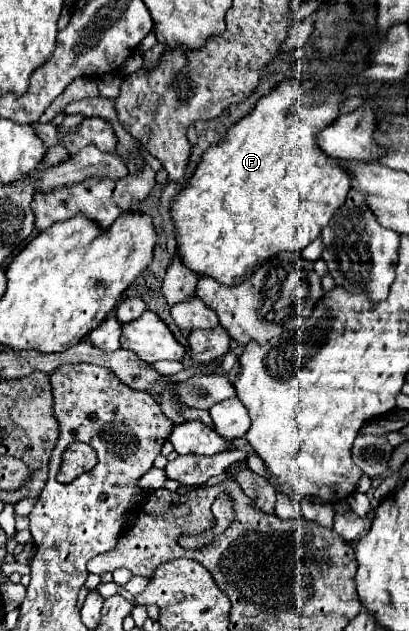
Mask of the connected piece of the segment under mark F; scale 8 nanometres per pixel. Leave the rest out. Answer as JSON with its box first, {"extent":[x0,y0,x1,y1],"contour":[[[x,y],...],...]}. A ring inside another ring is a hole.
{"extent":[171,81,351,287],"contour":[[[285,81],[285,83],[277,85],[269,95],[261,97],[259,103],[255,105],[255,109],[247,117],[237,121],[227,131],[223,143],[213,145],[205,151],[205,155],[203,155],[201,163],[197,165],[195,173],[189,177],[189,183],[175,195],[175,199],[171,203],[171,221],[173,221],[173,235],[175,235],[175,241],[177,241],[177,255],[179,255],[181,263],[187,269],[191,269],[193,273],[197,273],[201,277],[211,277],[211,279],[215,279],[217,283],[221,283],[225,287],[235,287],[243,279],[251,277],[253,271],[257,271],[273,255],[277,255],[281,251],[303,253],[305,247],[321,235],[321,229],[329,223],[329,219],[339,209],[339,205],[345,203],[345,197],[351,189],[351,175],[347,175],[347,171],[343,171],[343,167],[339,165],[337,159],[331,159],[331,157],[323,155],[323,151],[319,151],[319,147],[315,143],[315,135],[323,127],[327,127],[335,117],[339,117],[339,107],[341,107],[343,101],[345,101],[345,97],[341,95],[339,89],[333,89],[333,91],[327,91],[327,93],[317,93],[317,91],[313,91],[311,81],[307,81],[305,85],[301,85],[299,81]]]}

